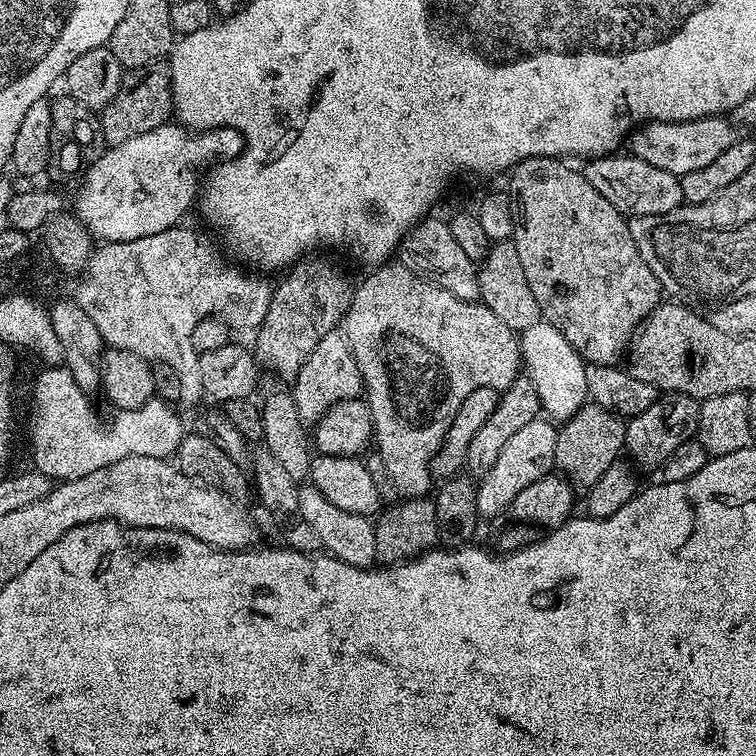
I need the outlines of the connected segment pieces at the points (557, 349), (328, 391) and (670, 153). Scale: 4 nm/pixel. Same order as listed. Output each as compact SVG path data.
M541 322L519 333L520 359L528 380L538 390L540 407L553 421L570 419L588 400L586 390L586 361L566 342L566 338L553 324Z
M333 330L326 333L318 346L310 350L306 362L298 370L294 377L294 386L290 391L294 402L298 406L298 414L305 422L315 422L323 416L327 408L343 400L355 400L361 395L364 387L364 379L360 377L360 371L352 353L348 351L348 343L339 331Z
M707 116L686 122L662 122L650 120L647 124L632 129L626 140L629 153L642 162L650 162L650 166L658 166L658 170L666 170L670 174L681 177L690 174L690 170L702 170L702 166L710 166L714 158L719 158L738 139L737 125L724 116Z

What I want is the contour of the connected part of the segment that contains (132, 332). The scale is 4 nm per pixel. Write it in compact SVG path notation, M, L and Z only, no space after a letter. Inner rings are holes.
M184 227L167 228L162 234L130 242L101 243L82 273L84 281L77 286L74 299L90 314L90 322L98 326L105 345L137 352L149 362L174 366L174 374L182 382L179 403L199 405L205 395L198 366L200 353L191 344L194 328L210 318L225 322L264 320L273 285L227 264L210 237Z

